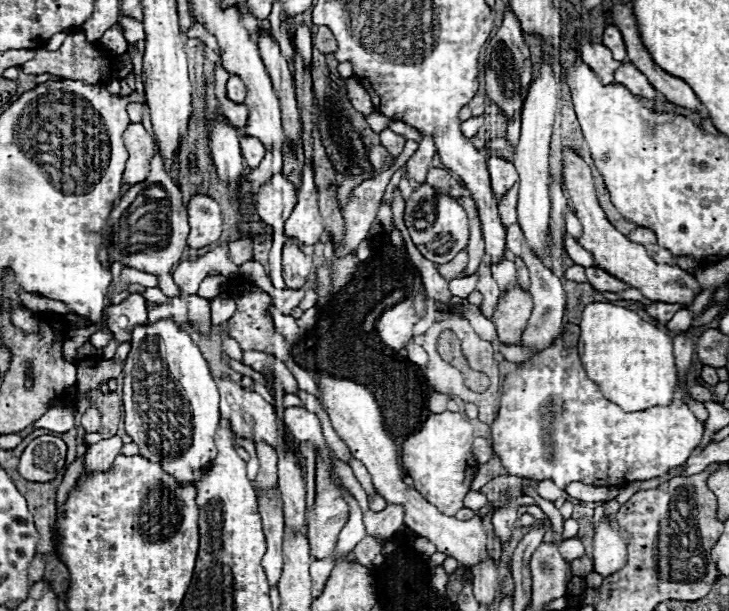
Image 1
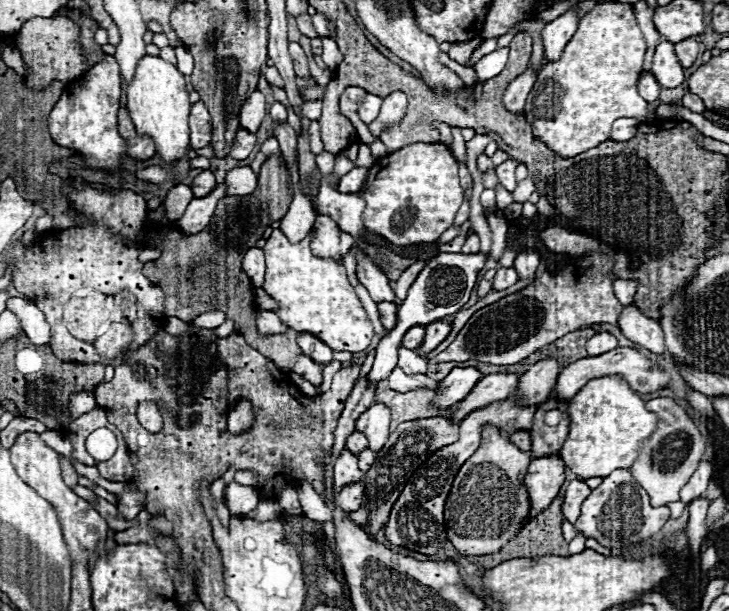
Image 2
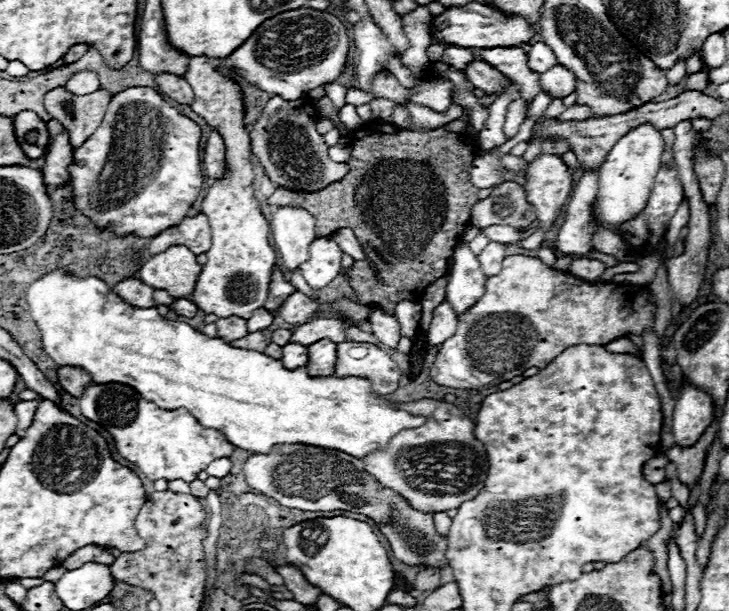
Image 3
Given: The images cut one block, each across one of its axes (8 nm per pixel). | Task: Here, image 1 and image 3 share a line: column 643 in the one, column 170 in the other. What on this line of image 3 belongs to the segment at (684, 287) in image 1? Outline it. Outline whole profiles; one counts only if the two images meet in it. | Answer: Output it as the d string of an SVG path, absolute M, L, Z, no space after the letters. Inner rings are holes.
M172 246L156 256L150 256L138 270L144 284L152 284L152 288L158 290L168 290L174 298L192 294L198 274L200 264L196 262L196 254L184 246Z

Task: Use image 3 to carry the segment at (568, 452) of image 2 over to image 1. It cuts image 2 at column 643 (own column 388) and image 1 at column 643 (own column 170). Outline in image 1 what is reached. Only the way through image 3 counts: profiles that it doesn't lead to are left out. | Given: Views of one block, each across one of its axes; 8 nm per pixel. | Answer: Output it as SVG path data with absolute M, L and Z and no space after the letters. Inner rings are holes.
M606 302L588 304L580 320L578 352L590 380L624 412L666 406L674 398L678 372L674 366L672 338L628 308Z

